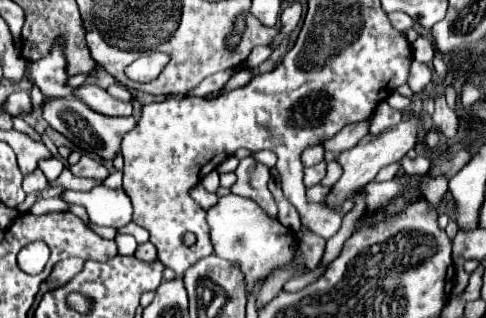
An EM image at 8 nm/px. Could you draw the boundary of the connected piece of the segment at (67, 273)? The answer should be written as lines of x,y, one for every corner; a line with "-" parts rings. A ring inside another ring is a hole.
66,259
66,261
58,263
58,265
52,269
50,277
46,279
44,287
40,289
38,299
40,299
48,289
56,289
56,287
64,285
66,281
70,281
76,273
80,273
80,271
82,271
82,267
84,267
84,261
82,261
82,259

